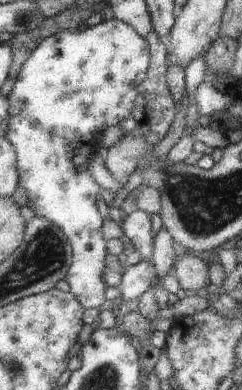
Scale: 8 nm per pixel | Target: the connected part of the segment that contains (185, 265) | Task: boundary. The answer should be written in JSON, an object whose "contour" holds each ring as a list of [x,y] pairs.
{"contour":[[[178,248],[172,273],[178,278],[181,289],[196,294],[210,284],[209,269],[201,258],[191,255],[191,252]]]}

